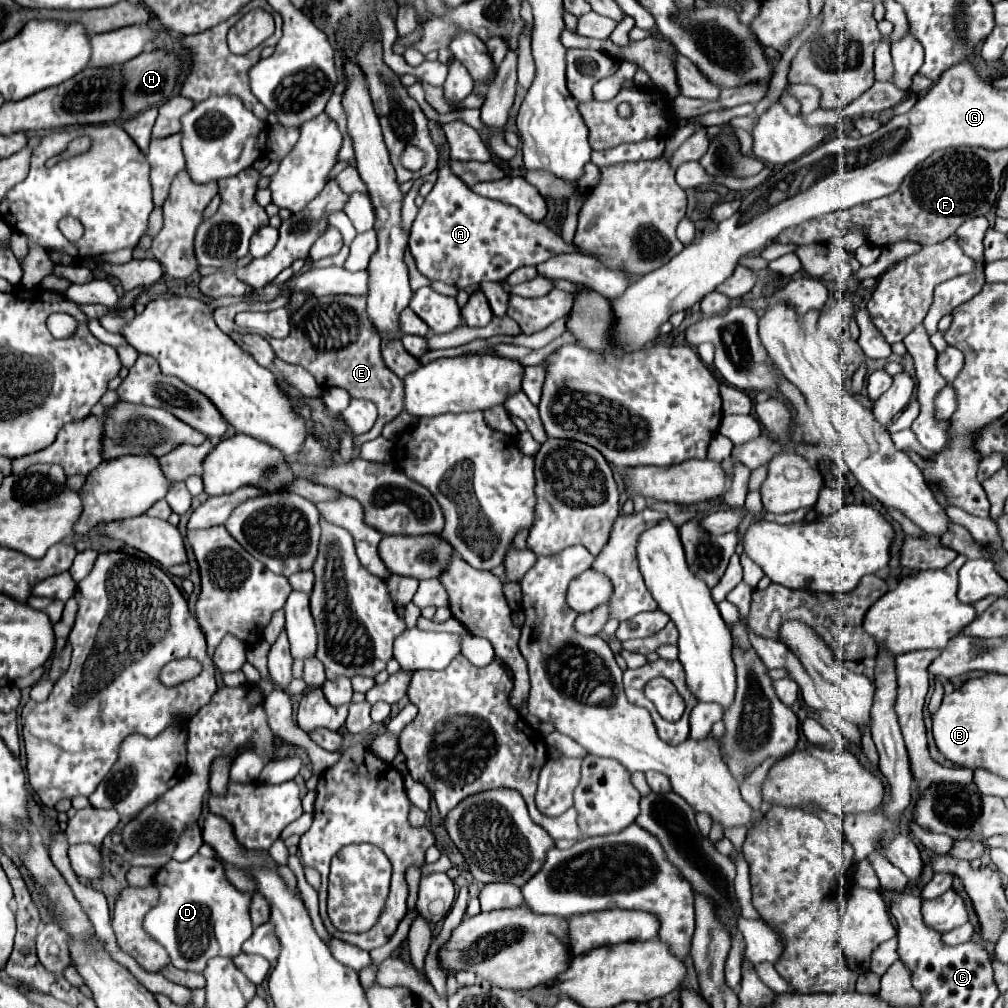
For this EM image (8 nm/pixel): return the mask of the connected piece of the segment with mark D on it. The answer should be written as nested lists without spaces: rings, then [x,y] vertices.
[[[195,854],[185,862],[171,860],[155,874],[155,886],[161,896],[157,906],[145,916],[143,928],[161,946],[165,946],[175,968],[203,972],[209,958],[233,958],[241,952],[241,944],[251,938],[251,894],[241,892],[227,882],[217,858],[203,858],[201,854]]]

